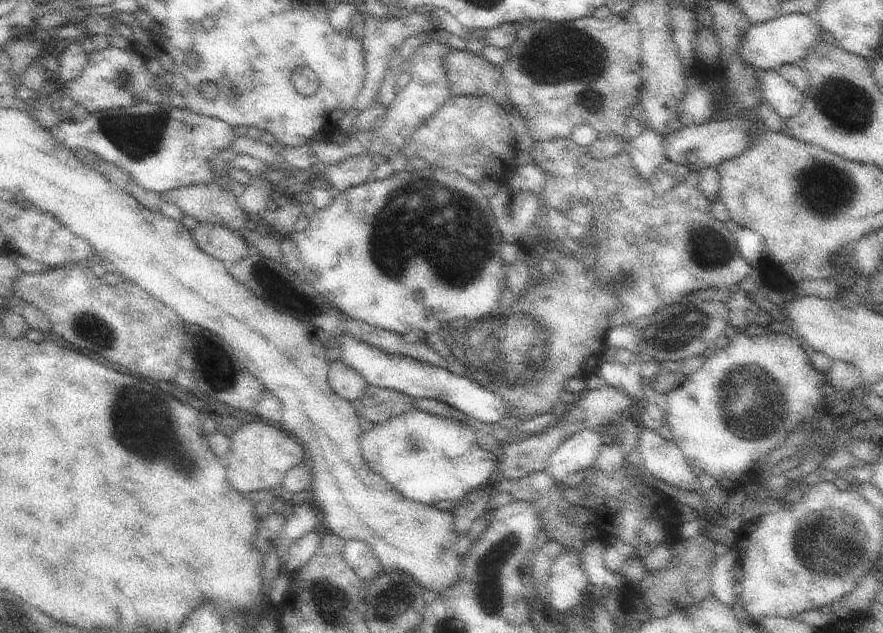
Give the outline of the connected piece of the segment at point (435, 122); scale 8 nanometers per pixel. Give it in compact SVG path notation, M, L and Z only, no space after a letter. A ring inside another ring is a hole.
M449 96L445 106L415 130L401 154L407 160L419 156L423 166L457 172L475 184L481 180L507 184L517 174L519 150L507 118L509 114L493 96Z

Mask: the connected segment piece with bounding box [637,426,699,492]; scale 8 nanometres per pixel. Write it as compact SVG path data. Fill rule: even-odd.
M641 426L641 454L637 456L647 476L653 476L675 488L687 492L699 490L699 480L695 478L691 466L687 464L679 446L671 440L663 440L659 432L647 430Z

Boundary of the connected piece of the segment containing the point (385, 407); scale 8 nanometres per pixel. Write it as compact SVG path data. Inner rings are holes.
M377 386L365 388L365 392L361 396L361 404L363 404L363 410L361 410L363 418L369 420L373 426L393 420L395 416L407 414L409 410L419 410L419 404L415 398L411 398L403 392L385 390L385 388L377 388Z

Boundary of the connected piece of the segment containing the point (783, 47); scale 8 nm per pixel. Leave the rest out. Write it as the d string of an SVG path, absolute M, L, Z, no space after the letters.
M789 14L789 16L777 16L763 24L749 26L745 32L741 44L739 44L739 56L743 62L747 62L751 68L755 68L759 74L763 72L775 72L785 64L801 64L805 54L821 40L819 36L819 24L813 16L807 14Z

